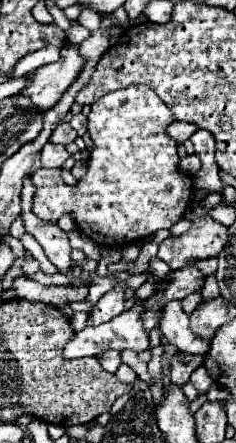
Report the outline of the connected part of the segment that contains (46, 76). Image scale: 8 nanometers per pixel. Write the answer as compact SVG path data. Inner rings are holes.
M65 43L61 49L61 59L39 67L31 85L21 91L21 95L29 95L39 109L47 111L59 103L63 93L77 81L79 73L83 71L85 57L79 53L79 45Z

